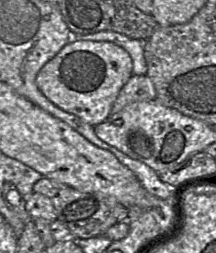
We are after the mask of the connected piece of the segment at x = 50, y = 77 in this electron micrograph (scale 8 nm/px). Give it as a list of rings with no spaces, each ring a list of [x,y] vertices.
[[[77,41],[66,44],[41,68],[36,85],[55,106],[95,127],[110,117],[120,90],[132,75],[132,59],[122,47],[111,42]]]

